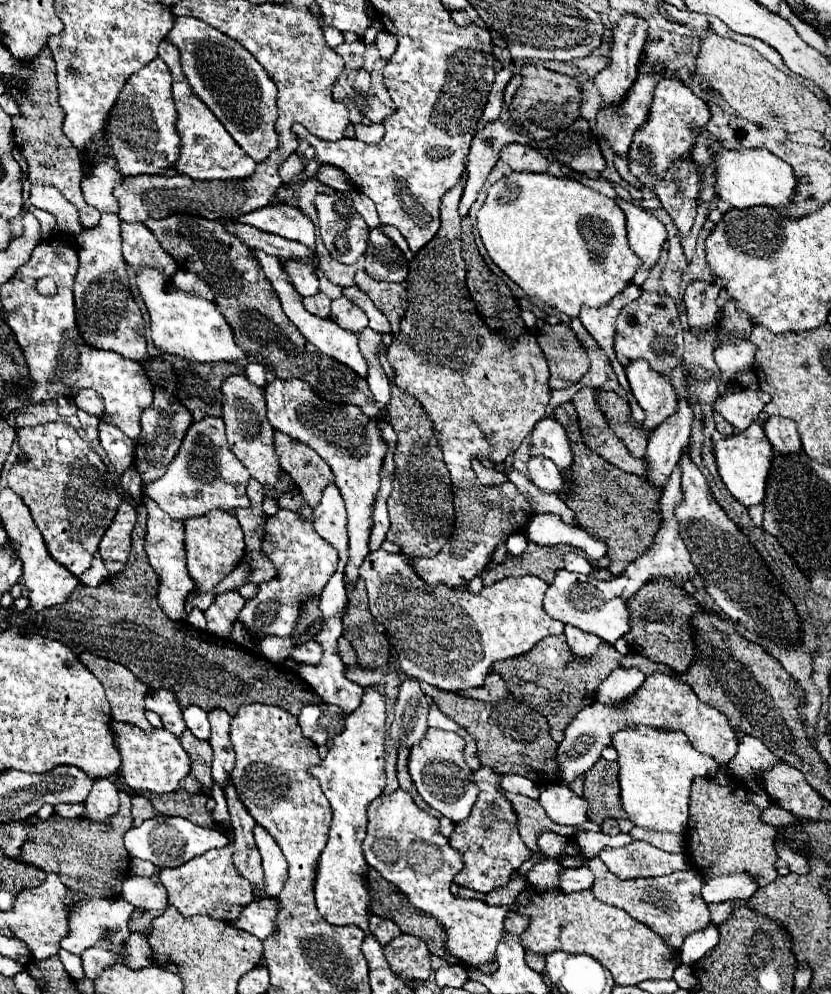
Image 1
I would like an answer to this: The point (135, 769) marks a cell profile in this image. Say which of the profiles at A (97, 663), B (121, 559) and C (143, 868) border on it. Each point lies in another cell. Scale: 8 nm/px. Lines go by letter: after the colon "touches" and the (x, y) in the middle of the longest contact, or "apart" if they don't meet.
A: touches (133, 724)
B: apart
C: apart

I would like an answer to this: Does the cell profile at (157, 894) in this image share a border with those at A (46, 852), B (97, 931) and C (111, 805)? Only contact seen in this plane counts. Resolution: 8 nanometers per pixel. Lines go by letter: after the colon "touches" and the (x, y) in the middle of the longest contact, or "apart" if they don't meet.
A: touches (122, 882)
B: touches (128, 902)
C: apart

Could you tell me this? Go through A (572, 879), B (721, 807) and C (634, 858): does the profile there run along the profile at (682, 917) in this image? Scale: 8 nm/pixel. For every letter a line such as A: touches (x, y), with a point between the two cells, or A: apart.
A: touches (592, 875)
B: touches (696, 871)
C: touches (639, 877)

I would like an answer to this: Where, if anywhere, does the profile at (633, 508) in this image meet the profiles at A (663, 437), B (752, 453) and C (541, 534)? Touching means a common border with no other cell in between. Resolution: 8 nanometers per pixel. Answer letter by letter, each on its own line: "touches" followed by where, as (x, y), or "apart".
A: touches (650, 484)
B: apart
C: touches (594, 537)

